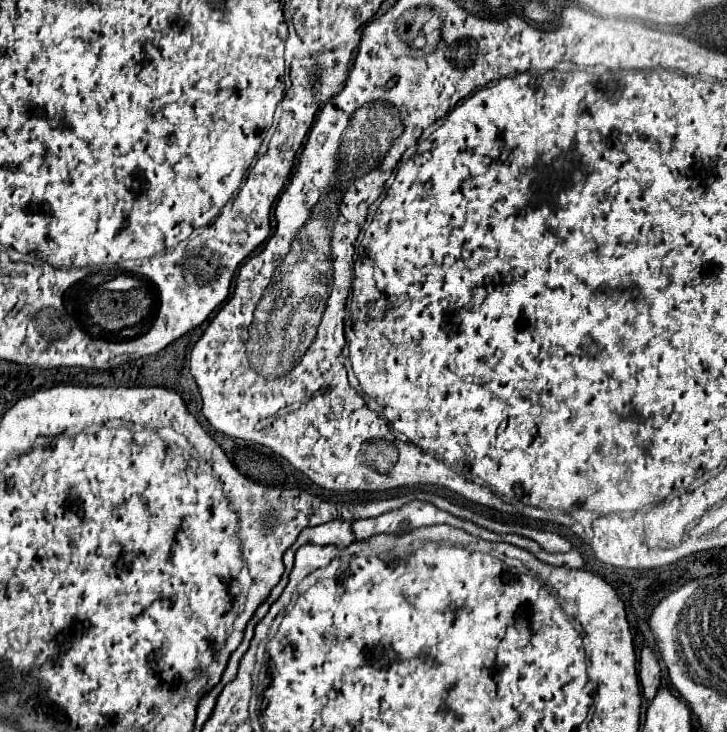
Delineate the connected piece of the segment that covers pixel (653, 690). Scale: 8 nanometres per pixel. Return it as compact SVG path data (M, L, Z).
M647 646L641 650L641 658L639 658L639 678L643 686L643 696L647 698L647 702L651 702L661 686L661 668L657 664L655 654Z

